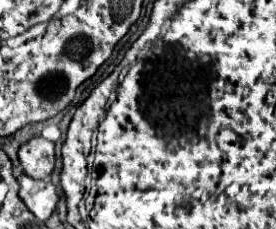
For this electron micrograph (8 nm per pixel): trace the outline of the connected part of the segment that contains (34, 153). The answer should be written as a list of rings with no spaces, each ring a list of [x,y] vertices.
[[[37,136],[19,150],[19,160],[27,176],[47,178],[55,170],[55,144]]]

